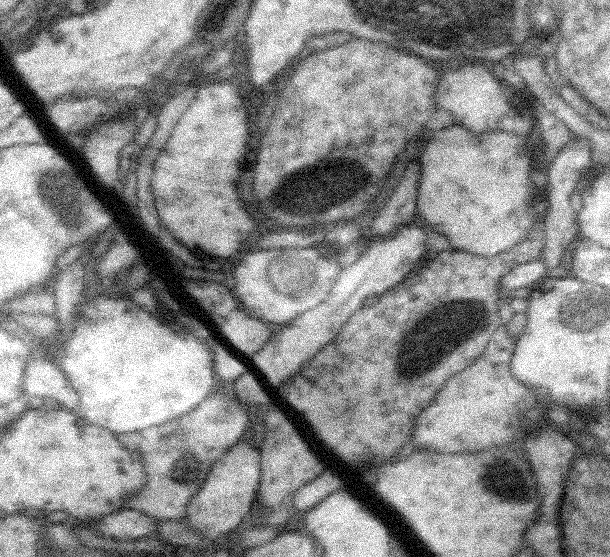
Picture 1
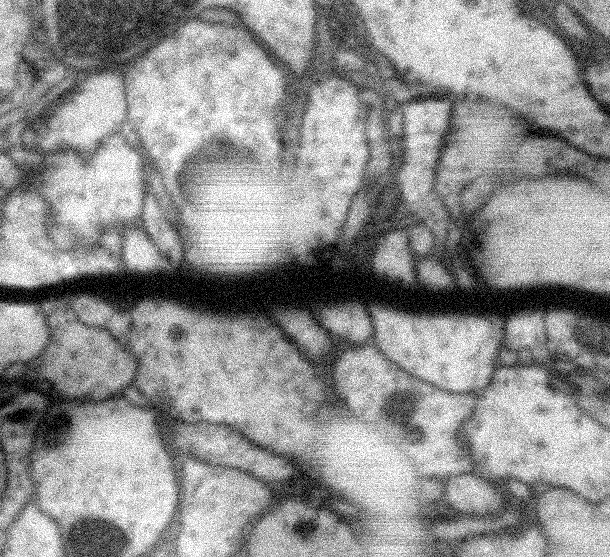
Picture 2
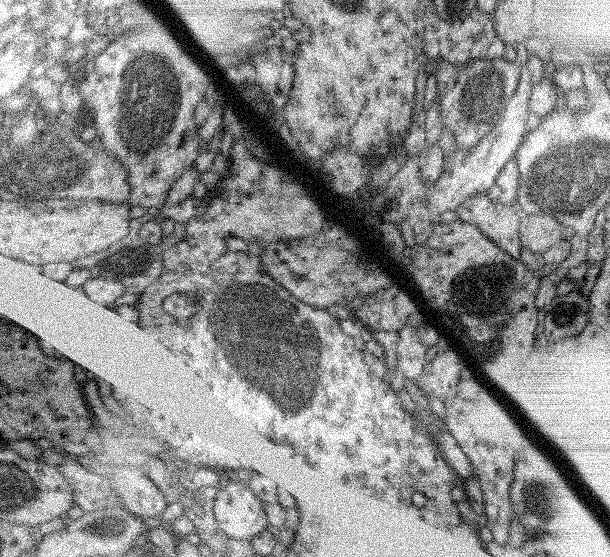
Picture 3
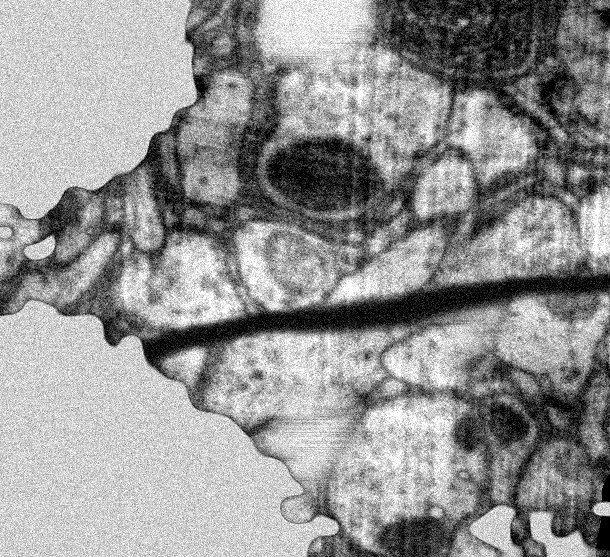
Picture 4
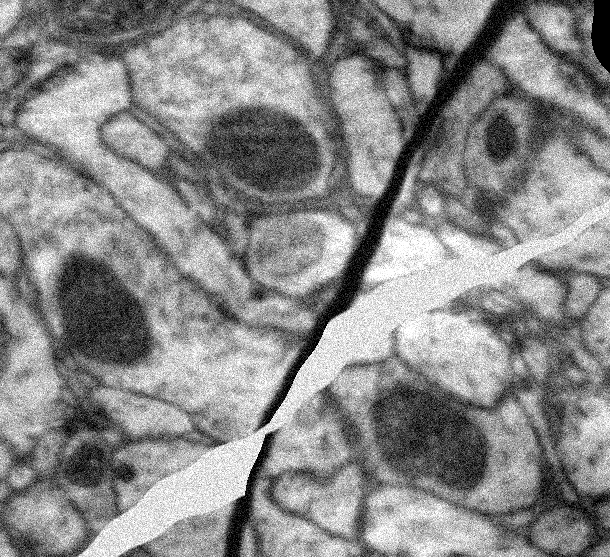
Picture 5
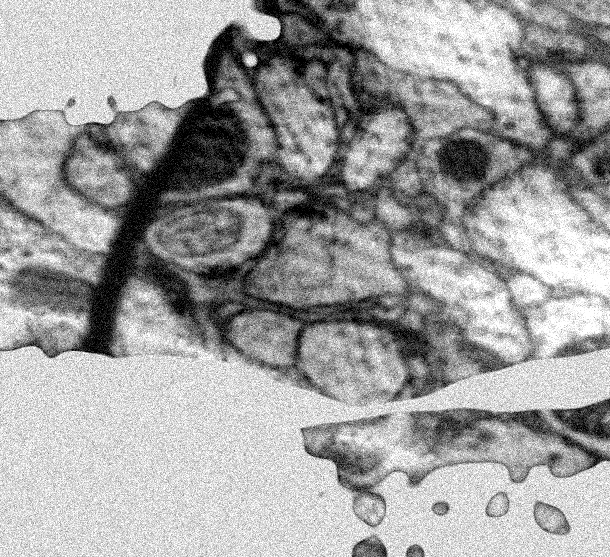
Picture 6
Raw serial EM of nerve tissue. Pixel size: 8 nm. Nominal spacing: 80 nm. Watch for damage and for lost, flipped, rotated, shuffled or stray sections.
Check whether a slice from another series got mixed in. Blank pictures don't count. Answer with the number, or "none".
3

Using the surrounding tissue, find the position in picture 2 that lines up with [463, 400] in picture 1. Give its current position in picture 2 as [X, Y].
[88, 357]

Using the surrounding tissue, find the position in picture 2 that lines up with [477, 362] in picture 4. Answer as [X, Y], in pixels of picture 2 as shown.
[64, 361]

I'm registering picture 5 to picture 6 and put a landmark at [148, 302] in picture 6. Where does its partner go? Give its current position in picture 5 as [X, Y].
[262, 346]

